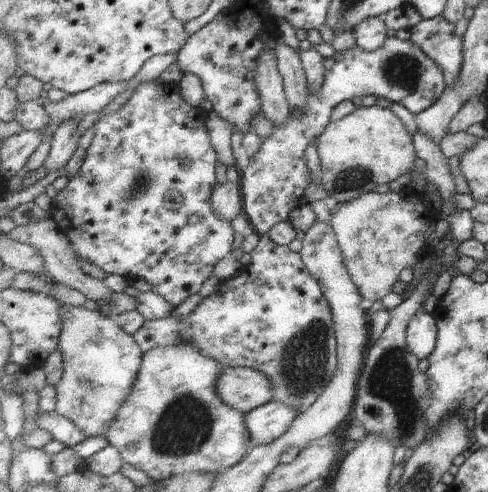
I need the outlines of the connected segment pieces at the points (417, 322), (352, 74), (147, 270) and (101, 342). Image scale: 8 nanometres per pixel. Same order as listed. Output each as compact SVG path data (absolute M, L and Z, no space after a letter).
M420 309L409 323L407 334L409 350L421 359L428 359L438 346L438 320L433 313Z
M393 35L375 52L367 52L357 45L349 52L338 52L333 58L324 60L323 78L324 82L319 92L309 94L309 102L307 102L305 110L292 110L289 120L283 126L273 126L272 133L261 144L261 150L253 158L249 158L249 164L240 173L239 185L242 191L244 216L260 235L268 234L271 228L280 222L289 221L291 210L295 210L305 203L303 194L305 194L305 187L311 182L311 177L309 177L311 172L307 168L305 149L311 143L316 144L319 136L325 132L326 126L329 126L332 121L332 112L335 106L347 100L353 100L353 98L361 99L362 96L374 96L402 104L407 110L417 115L431 108L443 96L448 86L444 72L436 60L427 56L427 53L423 52L423 49L419 48L419 45L410 38L401 40Z
M149 80L145 81L145 84L139 84L139 88L135 88L130 97L117 102L110 110L102 112L102 115L99 116L99 122L94 126L94 137L85 153L79 171L68 181L64 189L56 192L49 209L52 217L59 224L61 232L68 236L79 257L83 260L89 260L107 274L119 274L119 276L126 277L127 280L132 280L137 284L146 280L155 288L156 293L161 294L167 302L175 307L185 302L189 296L201 292L201 286L207 282L207 278L211 277L211 272L215 270L217 262L221 262L230 253L235 253L233 249L235 230L229 220L225 220L214 211L211 204L211 194L213 194L213 188L217 186L215 168L217 168L218 158L207 128L208 113L187 101L177 82L164 83Z
M63 305L61 318L59 349L64 356L65 374L57 386L55 410L73 420L89 438L107 437L117 410L133 392L143 364L143 349L114 317L103 315L93 307Z

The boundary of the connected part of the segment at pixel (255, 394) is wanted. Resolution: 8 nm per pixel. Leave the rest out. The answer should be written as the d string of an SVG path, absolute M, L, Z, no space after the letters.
M225 367L217 380L217 394L225 404L245 414L273 400L273 384L252 368Z

